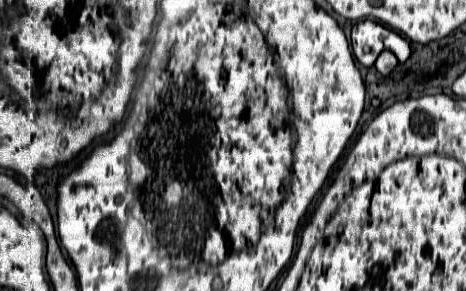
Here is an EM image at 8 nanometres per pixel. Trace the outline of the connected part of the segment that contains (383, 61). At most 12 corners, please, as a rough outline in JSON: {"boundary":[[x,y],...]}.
{"boundary":[[384,50],[376,60],[376,70],[388,76],[398,64],[396,56]]}

